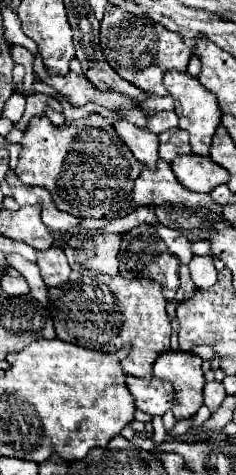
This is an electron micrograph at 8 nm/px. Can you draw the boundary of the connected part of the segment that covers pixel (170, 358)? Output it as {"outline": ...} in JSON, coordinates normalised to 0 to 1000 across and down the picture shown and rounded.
{"outline":[[[712,737],[653,762],[653,792],[720,800],[737,813],[729,867],[746,884],[814,880],[856,855],[856,754],[805,741]]]}

